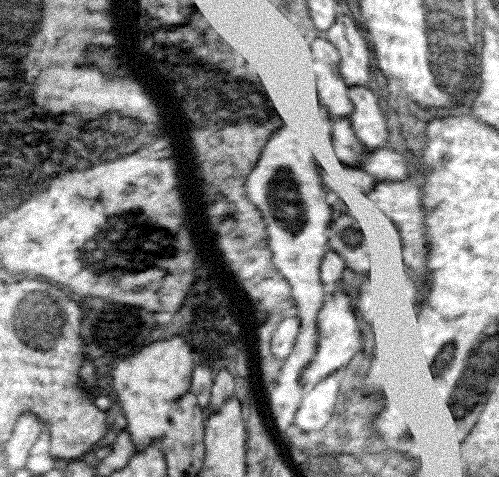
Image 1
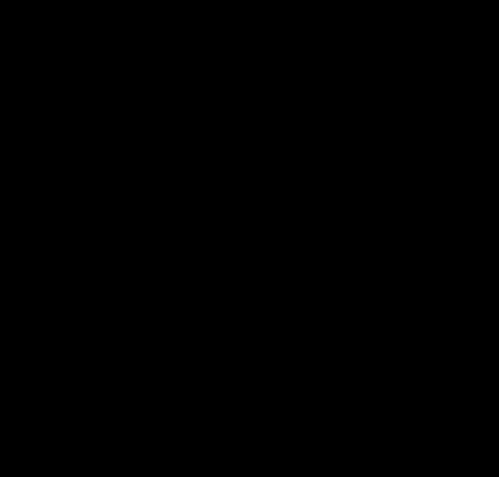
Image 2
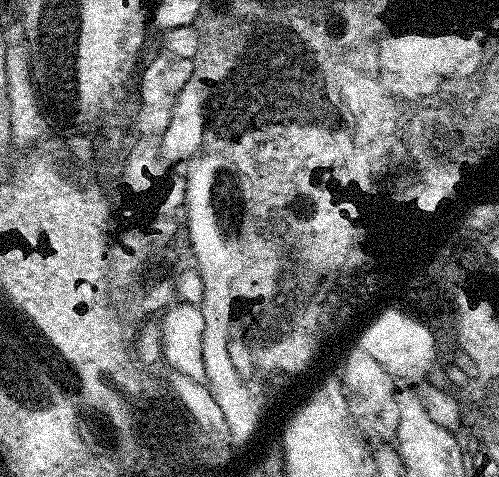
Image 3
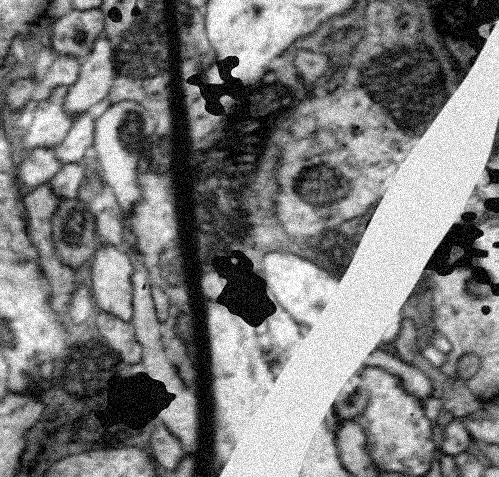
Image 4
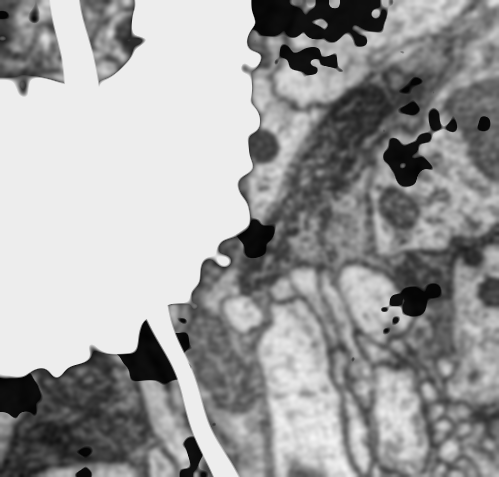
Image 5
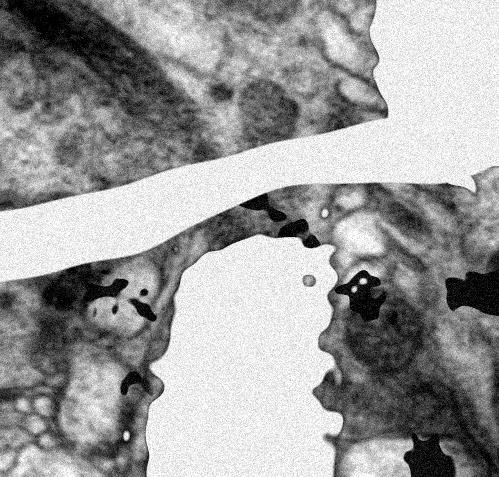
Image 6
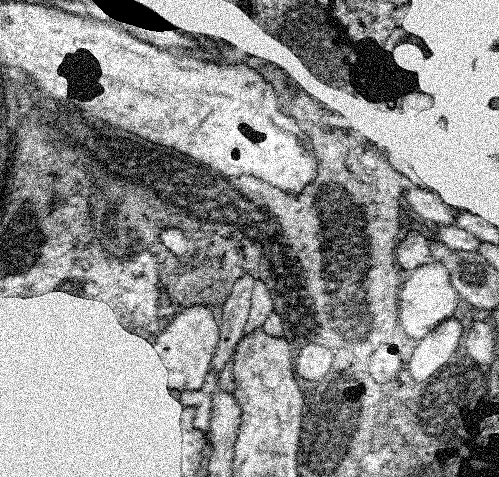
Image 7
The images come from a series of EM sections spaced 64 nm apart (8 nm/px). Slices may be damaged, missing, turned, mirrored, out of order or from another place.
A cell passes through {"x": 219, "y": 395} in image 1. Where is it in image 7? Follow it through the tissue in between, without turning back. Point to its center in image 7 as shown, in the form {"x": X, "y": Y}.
{"x": 274, "y": 326}

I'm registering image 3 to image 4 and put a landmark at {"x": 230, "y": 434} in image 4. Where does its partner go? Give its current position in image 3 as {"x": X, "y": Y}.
{"x": 318, "y": 467}

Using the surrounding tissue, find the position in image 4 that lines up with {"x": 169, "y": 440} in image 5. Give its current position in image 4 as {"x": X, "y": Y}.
{"x": 170, "y": 423}

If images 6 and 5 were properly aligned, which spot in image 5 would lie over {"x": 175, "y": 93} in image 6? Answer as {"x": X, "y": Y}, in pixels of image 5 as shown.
{"x": 302, "y": 146}

